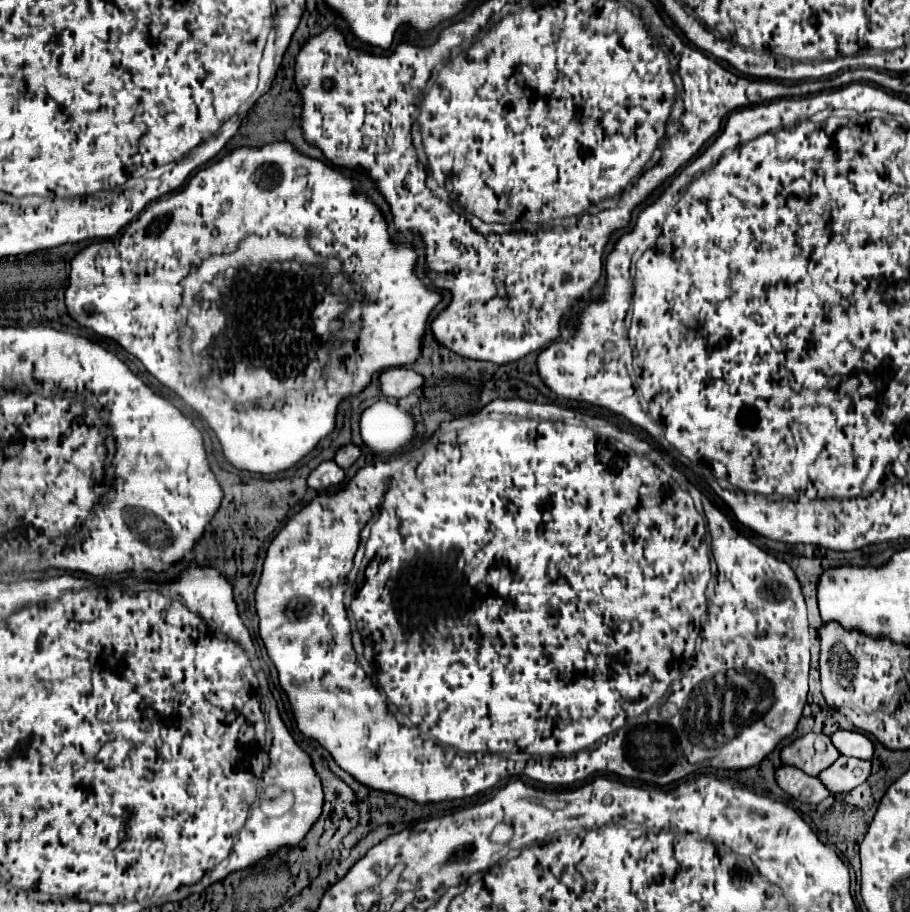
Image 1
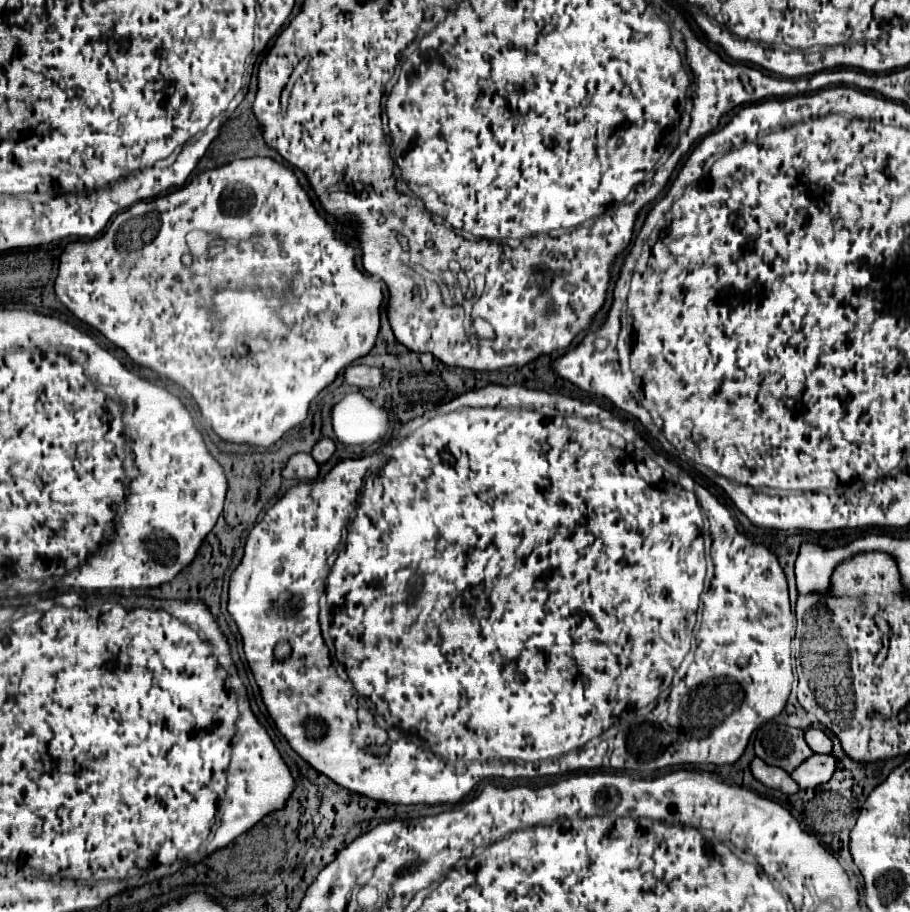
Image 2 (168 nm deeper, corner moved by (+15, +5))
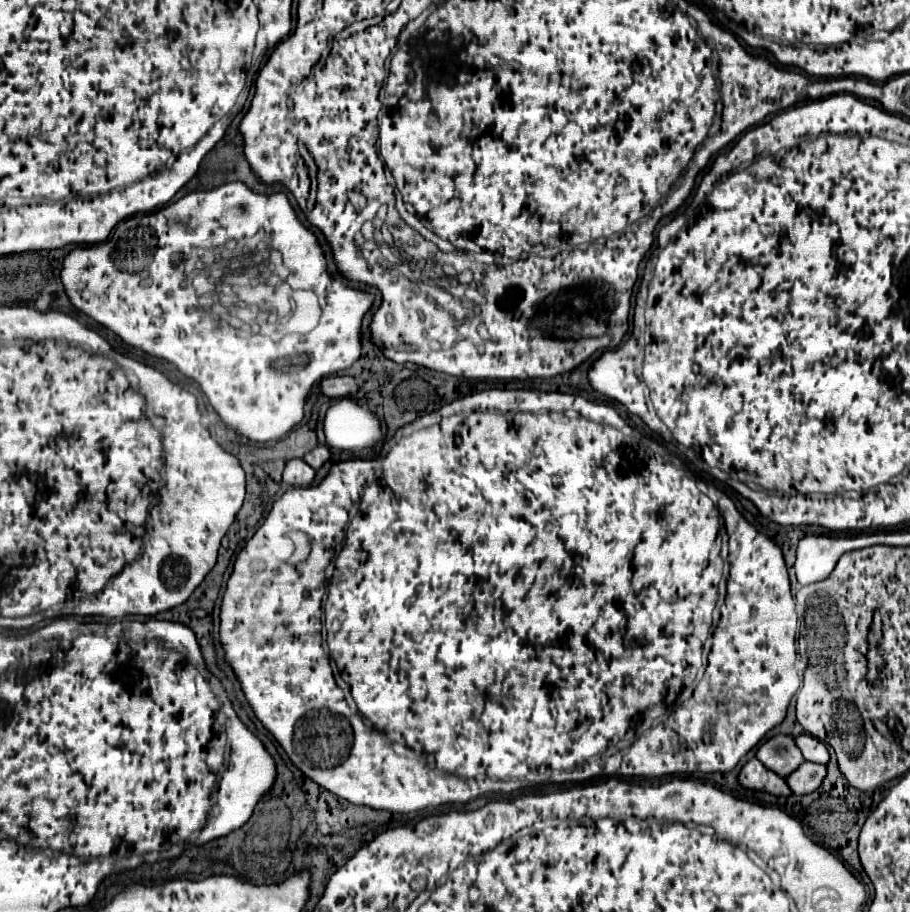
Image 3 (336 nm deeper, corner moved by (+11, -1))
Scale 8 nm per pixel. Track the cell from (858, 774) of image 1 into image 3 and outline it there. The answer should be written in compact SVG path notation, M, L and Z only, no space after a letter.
M803 762L795 772L791 772L785 780L791 788L793 794L803 796L813 790L817 790L825 778L827 770L823 764L813 764L813 762Z

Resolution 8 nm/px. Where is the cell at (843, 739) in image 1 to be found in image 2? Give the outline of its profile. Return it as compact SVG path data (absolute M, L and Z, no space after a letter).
M819 728L805 730L805 742L809 744L809 748L813 752L821 752L821 754L833 752L833 740L829 738L829 734L825 730L819 730Z

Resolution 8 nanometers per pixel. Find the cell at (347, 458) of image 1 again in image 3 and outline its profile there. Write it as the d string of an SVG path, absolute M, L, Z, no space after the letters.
M317 446L315 450L311 450L309 454L303 456L303 460L313 468L313 470L319 470L327 460L329 460L329 448L327 446Z

